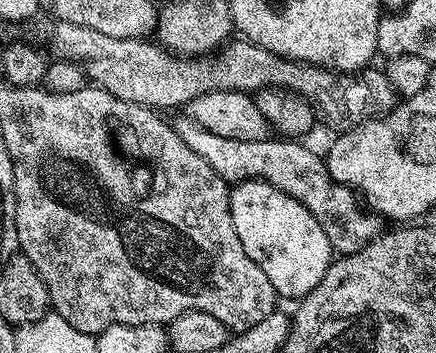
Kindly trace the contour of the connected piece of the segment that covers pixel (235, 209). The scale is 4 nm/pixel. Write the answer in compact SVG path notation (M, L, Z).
M245 179L231 187L231 212L233 229L237 229L245 253L261 265L261 273L269 277L276 296L298 301L325 277L333 261L333 248L325 229L317 225L317 217L301 201L293 201L263 179Z

